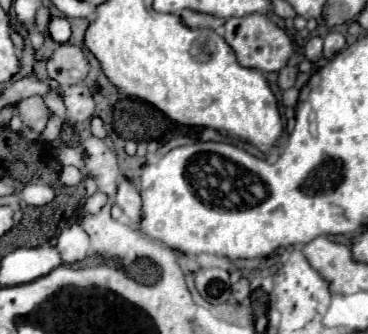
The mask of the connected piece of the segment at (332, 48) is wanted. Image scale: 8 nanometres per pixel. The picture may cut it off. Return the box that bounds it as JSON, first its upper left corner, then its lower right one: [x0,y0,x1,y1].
[324,31,346,59]

